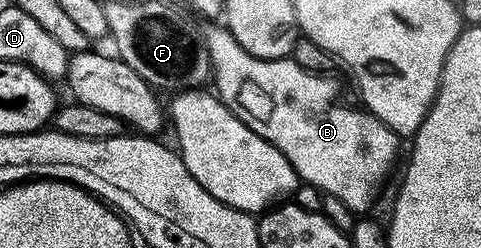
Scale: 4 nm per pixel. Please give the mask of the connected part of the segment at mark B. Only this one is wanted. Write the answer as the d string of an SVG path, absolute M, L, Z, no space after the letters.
M209 25L204 28L205 44L207 45L207 53L209 54L209 66L211 68L211 81L215 88L215 94L218 99L224 103L235 117L239 117L239 121L243 121L243 125L247 125L255 133L259 133L259 137L263 137L271 145L275 145L275 149L279 149L283 153L283 157L287 157L287 161L291 161L291 165L297 171L298 180L309 183L312 187L317 187L325 195L331 197L339 197L339 201L343 201L343 205L347 205L347 209L351 209L354 213L365 213L369 206L377 199L377 194L381 191L381 186L385 183L385 178L389 175L389 170L393 167L393 162L397 159L397 143L399 137L387 126L383 121L379 121L375 116L369 114L364 109L356 111L353 107L344 107L343 104L337 103L337 87L331 80L325 79L324 74L314 73L300 67L292 57L283 59L260 59L251 53L247 53L247 49L243 49L243 45L239 45L239 41L235 41L235 37L230 33L228 26L213 27L217 25Z

